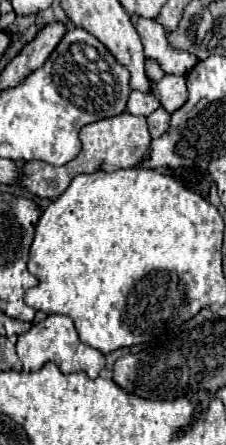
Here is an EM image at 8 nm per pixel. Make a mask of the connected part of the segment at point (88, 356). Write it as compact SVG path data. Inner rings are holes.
M59 314L47 316L43 322L35 324L29 332L21 334L17 340L17 356L23 362L25 372L39 370L45 362L57 362L63 374L85 372L89 378L97 378L99 372L105 368L105 356L99 350L83 344L77 336L77 330L73 328L73 320L69 316Z

